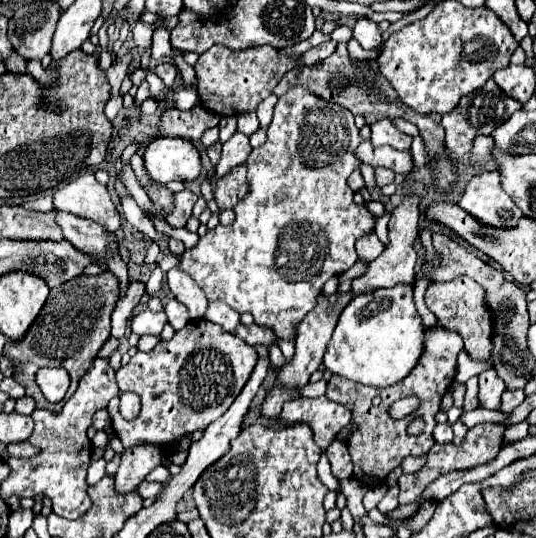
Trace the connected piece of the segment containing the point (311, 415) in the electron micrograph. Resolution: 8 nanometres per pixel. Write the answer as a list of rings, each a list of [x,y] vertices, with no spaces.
[[[291,399],[283,403],[283,411],[277,419],[269,421],[271,429],[291,427],[297,423],[307,423],[313,431],[313,439],[321,451],[325,451],[337,433],[351,421],[351,413],[331,399]]]

